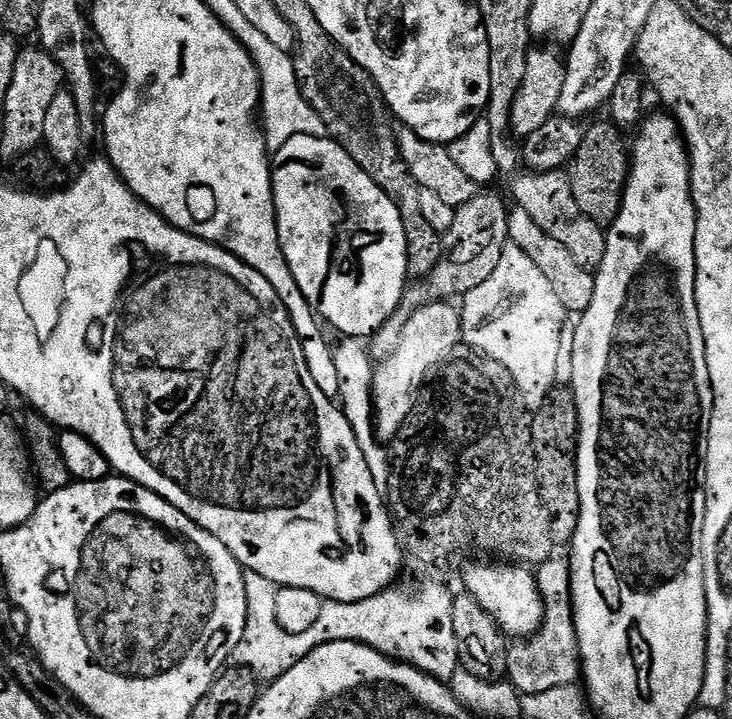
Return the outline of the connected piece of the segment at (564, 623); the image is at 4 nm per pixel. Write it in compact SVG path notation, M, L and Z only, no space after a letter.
M567 559L543 561L535 569L534 577L544 603L544 620L534 635L513 643L508 650L506 680L518 693L529 696L554 690L554 686L577 683L581 675L580 648L576 645L576 624L572 621L572 584Z

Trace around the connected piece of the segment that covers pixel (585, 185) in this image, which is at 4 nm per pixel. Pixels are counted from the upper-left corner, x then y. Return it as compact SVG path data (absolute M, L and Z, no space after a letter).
M611 122L605 124L588 124L584 130L582 146L574 154L571 164L567 165L566 175L570 182L570 190L574 194L574 202L583 216L597 222L611 221L616 215L620 198L624 194L624 184L628 181L630 152L621 129Z

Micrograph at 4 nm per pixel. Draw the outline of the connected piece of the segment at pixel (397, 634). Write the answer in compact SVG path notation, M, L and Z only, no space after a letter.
M245 571L244 586L246 592L246 630L238 642L238 646L232 652L232 660L239 667L247 669L248 672L260 682L271 682L282 678L286 670L290 670L302 658L306 658L323 644L330 642L358 642L370 646L374 650L387 656L390 660L399 660L401 664L408 664L411 668L416 668L419 672L425 672L427 676L432 676L435 680L448 682L458 669L460 659L458 650L454 642L454 622L450 622L452 613L453 597L447 596L438 585L432 584L429 588L424 588L421 592L416 592L411 596L408 592L399 592L396 586L366 598L362 602L350 602L343 604L337 600L330 600L322 606L322 612L318 614L318 622L310 626L310 630L302 630L302 634L290 634L278 626L278 618L274 614L274 598L276 597L277 585L271 584L262 574L254 574Z

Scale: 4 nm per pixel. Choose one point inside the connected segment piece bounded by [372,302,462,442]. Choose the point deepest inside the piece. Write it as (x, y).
(432, 331)

